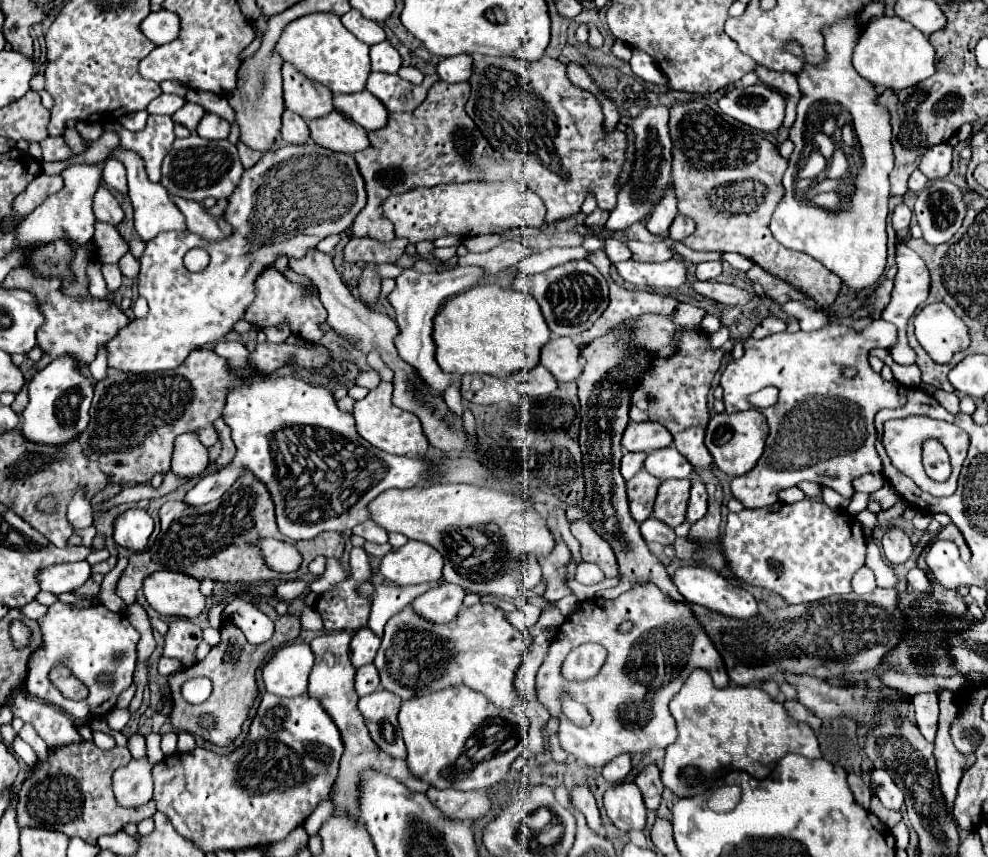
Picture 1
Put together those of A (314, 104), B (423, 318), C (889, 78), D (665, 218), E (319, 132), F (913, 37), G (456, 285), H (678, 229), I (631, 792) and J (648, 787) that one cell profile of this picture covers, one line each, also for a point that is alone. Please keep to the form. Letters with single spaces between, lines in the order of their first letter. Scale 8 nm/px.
A
B G
C F
D
E
H
I
J

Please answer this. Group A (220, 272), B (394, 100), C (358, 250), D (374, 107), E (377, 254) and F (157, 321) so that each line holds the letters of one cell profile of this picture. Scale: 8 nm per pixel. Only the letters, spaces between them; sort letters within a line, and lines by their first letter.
A F
B
C E
D

